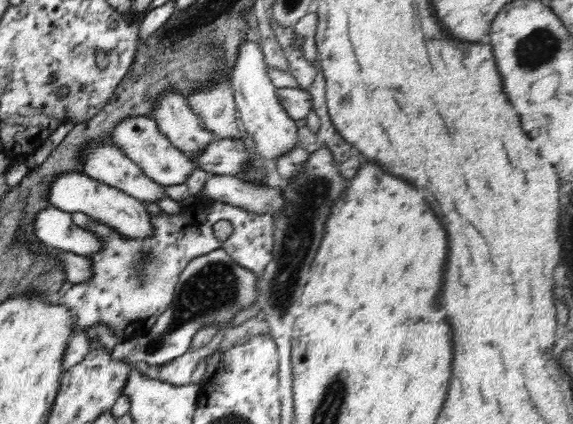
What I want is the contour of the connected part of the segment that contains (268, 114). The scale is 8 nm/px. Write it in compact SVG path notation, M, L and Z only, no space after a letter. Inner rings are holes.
M242 39L237 46L231 68L231 88L240 126L249 138L253 152L260 157L274 158L291 149L298 142L294 121L286 114L276 99L276 88L268 74L262 49L248 39Z

